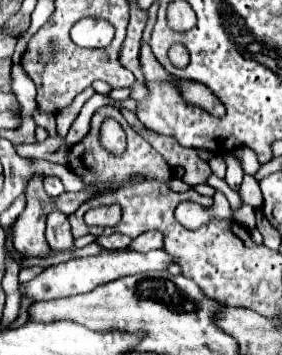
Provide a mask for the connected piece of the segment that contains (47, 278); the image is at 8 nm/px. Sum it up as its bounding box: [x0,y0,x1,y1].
[19,250,173,302]

